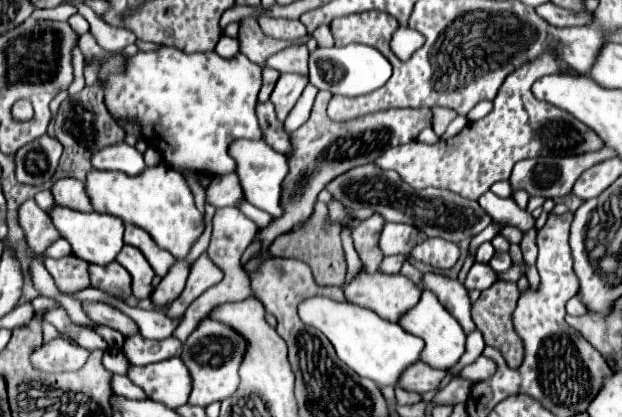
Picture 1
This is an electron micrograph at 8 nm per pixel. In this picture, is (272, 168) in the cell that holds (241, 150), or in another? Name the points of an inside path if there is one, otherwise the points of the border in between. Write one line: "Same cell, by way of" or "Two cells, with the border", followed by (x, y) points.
Same cell, by way of (258, 161)

